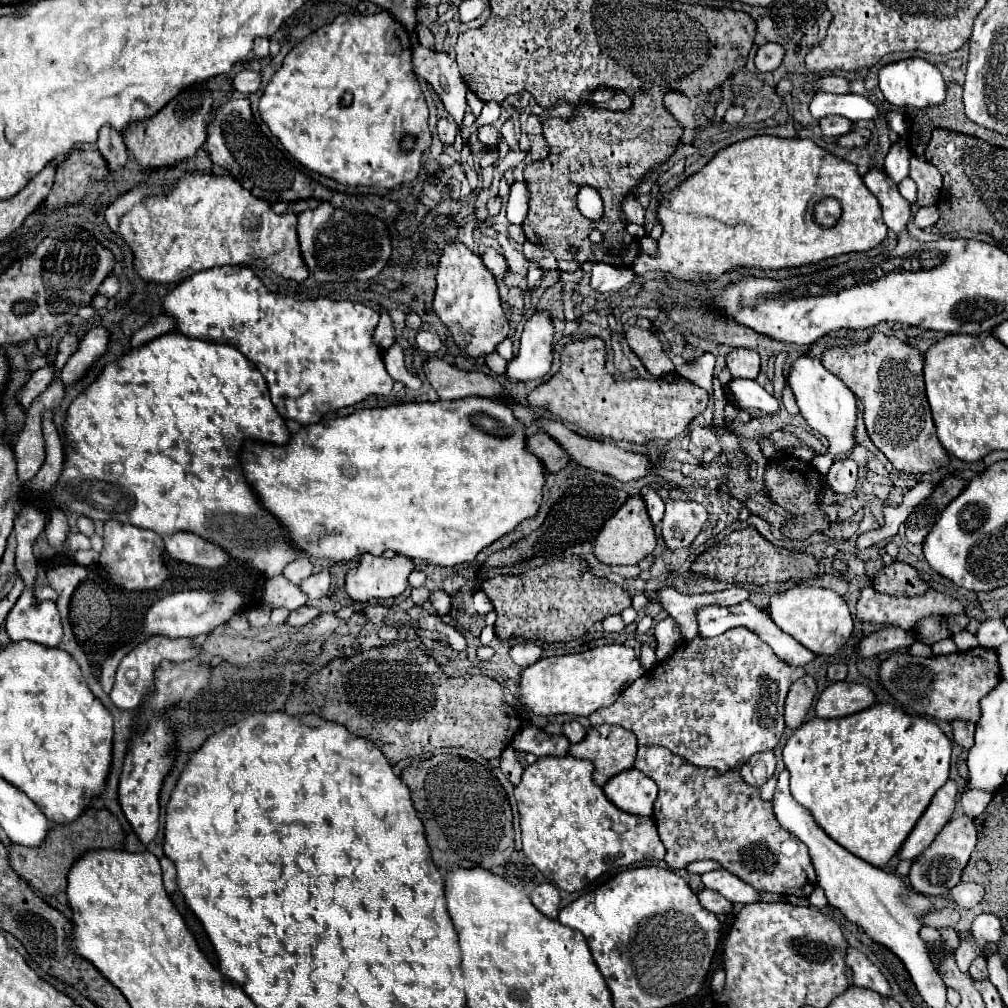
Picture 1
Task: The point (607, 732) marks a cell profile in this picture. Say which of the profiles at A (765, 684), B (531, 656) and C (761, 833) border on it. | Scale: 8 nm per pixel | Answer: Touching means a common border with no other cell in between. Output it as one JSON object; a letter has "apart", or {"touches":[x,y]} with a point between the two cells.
{"A":{"touches":[623,728]},"B":"apart","C":{"touches":[635,756]}}

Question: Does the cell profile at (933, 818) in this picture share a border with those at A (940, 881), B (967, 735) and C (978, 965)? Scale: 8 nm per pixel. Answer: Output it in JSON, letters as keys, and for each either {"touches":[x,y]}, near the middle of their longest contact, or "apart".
{"A":{"touches":[933,839]},"B":"apart","C":"apart"}

